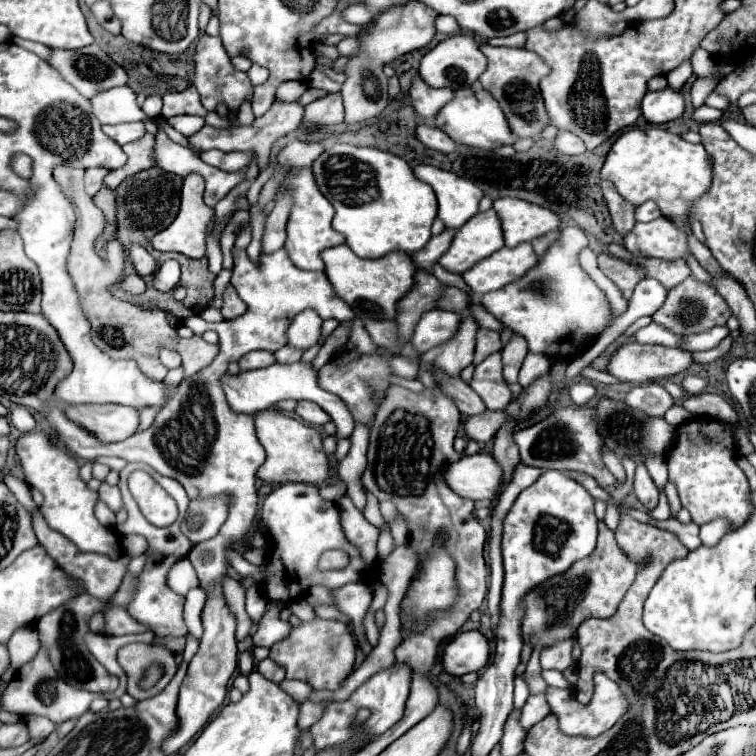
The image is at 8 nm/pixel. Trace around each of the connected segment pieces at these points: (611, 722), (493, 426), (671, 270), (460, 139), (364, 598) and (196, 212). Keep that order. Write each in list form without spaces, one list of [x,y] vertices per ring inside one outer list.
[[[595,674],[594,676],[594,692],[591,701],[587,706],[579,704],[573,694],[569,690],[559,690],[559,688],[547,688],[545,696],[547,702],[551,706],[551,712],[559,718],[559,726],[565,734],[573,734],[573,736],[587,736],[587,738],[595,738],[601,736],[603,732],[607,732],[615,725],[615,722],[627,712],[627,700],[623,696],[623,692],[619,690],[619,686],[609,680],[605,674]]]
[[[491,410],[479,416],[469,416],[463,424],[465,436],[475,442],[489,442],[499,430],[499,426],[505,422],[505,416],[507,416],[505,412],[491,412]]]
[[[633,258],[635,266],[647,268],[647,278],[655,278],[667,290],[681,284],[689,274],[689,266],[685,262],[669,262],[669,260],[655,260],[655,258]]]
[[[479,82],[457,90],[455,98],[451,102],[447,102],[443,106],[443,110],[437,114],[435,126],[445,130],[457,144],[487,150],[487,152],[495,152],[501,146],[511,146],[515,142],[515,138],[509,130],[509,122],[501,110],[499,102]]]
[[[353,582],[353,584],[345,584],[337,590],[329,590],[331,598],[335,600],[335,606],[339,612],[343,612],[345,616],[349,616],[351,624],[353,624],[353,634],[359,642],[359,648],[363,650],[363,654],[371,652],[371,644],[365,640],[363,634],[363,618],[369,612],[371,600],[373,600],[373,592],[369,586],[361,586],[361,582]]]
[[[187,174],[183,178],[183,190],[181,190],[181,204],[179,204],[179,214],[177,218],[161,232],[155,234],[151,240],[153,248],[159,252],[179,252],[189,258],[203,258],[205,256],[205,226],[213,218],[213,208],[209,208],[203,202],[203,190],[205,190],[205,180],[199,174]]]

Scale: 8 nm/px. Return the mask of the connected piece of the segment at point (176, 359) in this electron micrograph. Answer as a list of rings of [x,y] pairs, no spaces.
[[[167,348],[159,350],[159,360],[167,368],[177,368],[181,364],[181,356],[177,352],[173,352],[173,350],[167,350]]]

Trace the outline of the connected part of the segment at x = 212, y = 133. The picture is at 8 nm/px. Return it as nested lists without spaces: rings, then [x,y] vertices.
[[[275,100],[273,106],[269,108],[269,112],[265,116],[253,120],[253,124],[249,124],[249,126],[233,126],[233,128],[227,128],[227,130],[219,130],[219,128],[213,128],[213,126],[203,126],[197,134],[193,134],[189,138],[189,142],[199,150],[211,150],[211,148],[217,148],[217,150],[223,150],[223,152],[255,150],[258,156],[259,170],[262,171],[268,165],[271,144],[277,138],[287,136],[289,132],[293,132],[299,126],[299,122],[303,120],[303,112],[305,112],[305,108],[299,102],[277,102]]]

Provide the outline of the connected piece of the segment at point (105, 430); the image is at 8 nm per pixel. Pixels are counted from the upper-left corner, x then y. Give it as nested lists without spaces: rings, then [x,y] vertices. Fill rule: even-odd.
[[[67,406],[65,414],[71,422],[95,434],[101,442],[121,442],[135,434],[139,424],[139,412],[129,406]]]

